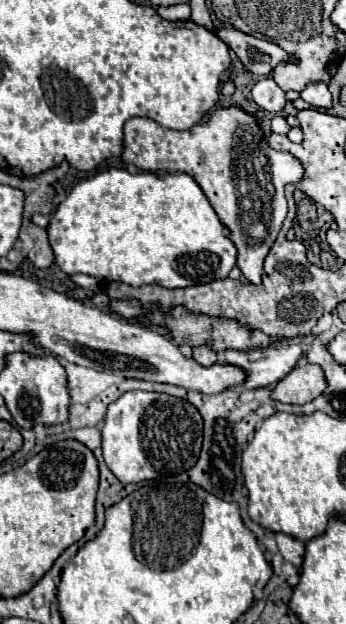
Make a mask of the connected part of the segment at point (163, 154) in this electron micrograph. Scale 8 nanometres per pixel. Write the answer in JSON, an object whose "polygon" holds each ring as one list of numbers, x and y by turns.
{"polygon":[[235,105,219,107,207,121,187,131,165,129,151,119,133,117,125,123,123,143,125,163,133,163,143,171,189,173,199,183,215,213,231,231,243,277,249,283,259,283,263,259,287,215,285,185,303,179,303,163,291,153,273,149,263,137,257,117]]}

